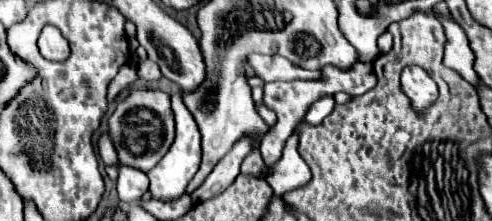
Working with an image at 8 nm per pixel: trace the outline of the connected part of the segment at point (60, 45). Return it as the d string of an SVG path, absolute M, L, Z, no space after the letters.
M46 25L43 28L37 45L42 56L49 60L64 61L70 55L70 47L67 40L52 25Z

